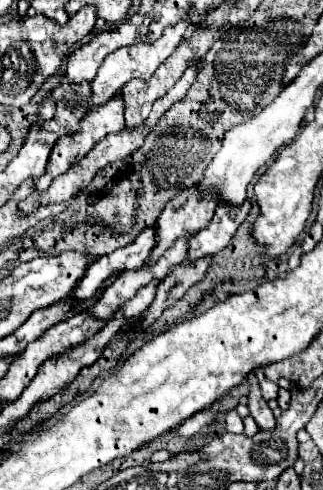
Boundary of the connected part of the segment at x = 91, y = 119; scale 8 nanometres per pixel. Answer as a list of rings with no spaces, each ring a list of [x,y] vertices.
[[[118,93],[116,97],[112,97],[106,105],[100,105],[96,109],[92,109],[82,121],[80,121],[80,129],[76,133],[70,133],[70,135],[64,135],[56,141],[52,153],[50,153],[50,159],[48,159],[48,167],[46,167],[46,173],[42,177],[36,179],[36,187],[38,191],[44,191],[48,189],[48,185],[52,183],[54,177],[58,177],[60,173],[68,171],[72,163],[76,163],[80,157],[84,157],[84,153],[88,153],[88,149],[92,149],[104,135],[108,133],[120,133],[124,129],[124,99],[122,99],[122,93]]]

